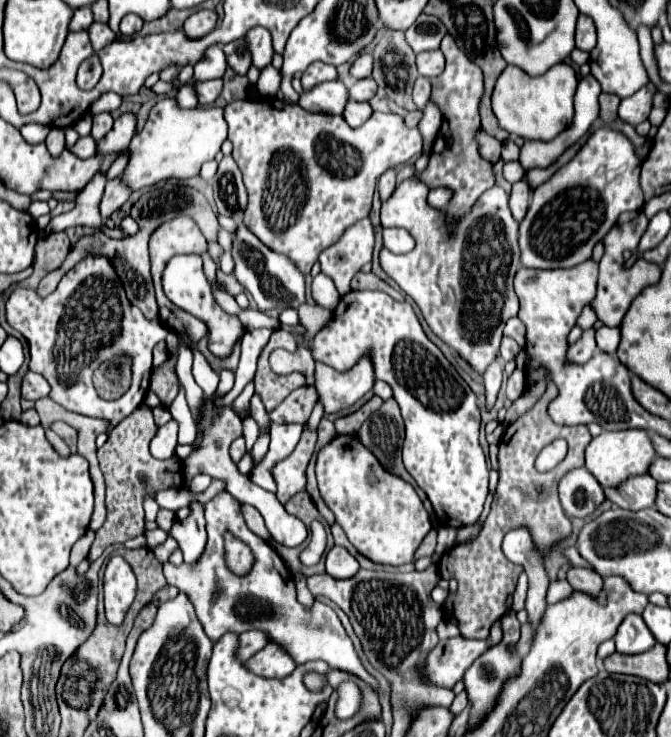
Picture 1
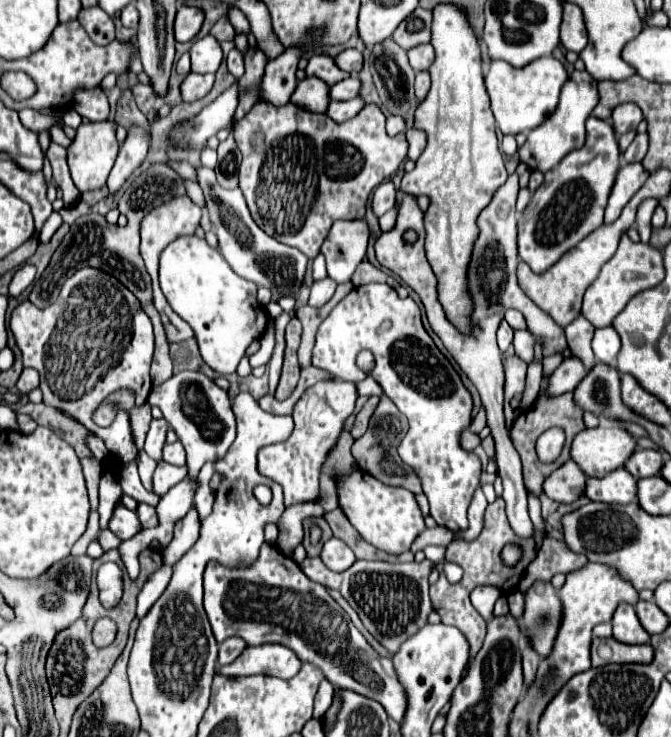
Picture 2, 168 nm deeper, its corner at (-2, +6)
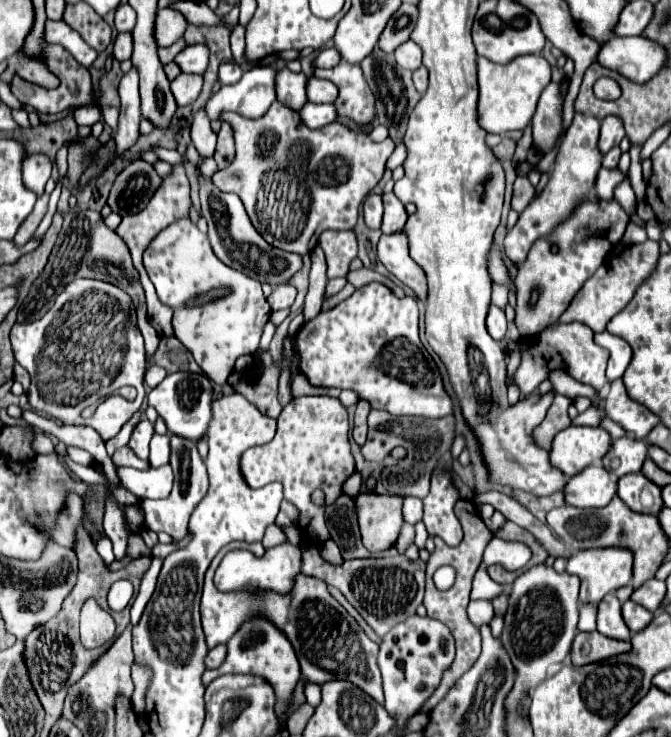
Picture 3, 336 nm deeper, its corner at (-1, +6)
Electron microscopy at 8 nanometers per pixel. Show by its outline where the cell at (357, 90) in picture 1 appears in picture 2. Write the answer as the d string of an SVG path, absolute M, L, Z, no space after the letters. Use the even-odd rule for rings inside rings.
M347 77L347 79L339 81L339 83L335 83L335 85L331 87L329 95L331 95L333 101L347 101L347 99L357 97L359 91L361 91L361 81L359 81L359 77Z

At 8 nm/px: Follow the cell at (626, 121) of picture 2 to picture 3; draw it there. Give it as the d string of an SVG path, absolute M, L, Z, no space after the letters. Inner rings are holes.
M606 117L602 121L602 127L600 127L600 139L598 139L600 153L608 153L624 137L626 137L626 131L622 127L622 121L618 117Z

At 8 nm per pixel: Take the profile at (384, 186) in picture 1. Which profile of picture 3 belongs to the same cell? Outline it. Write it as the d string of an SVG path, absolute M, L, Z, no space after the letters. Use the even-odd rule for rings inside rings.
M368 195L364 201L364 223L368 229L380 229L382 225L382 197L380 195Z

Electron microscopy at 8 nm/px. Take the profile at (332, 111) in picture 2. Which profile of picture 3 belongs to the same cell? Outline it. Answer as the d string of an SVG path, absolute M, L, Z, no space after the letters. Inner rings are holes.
M306 103L300 111L300 121L308 129L320 129L332 121L336 121L336 111L334 105L316 105L316 103Z

